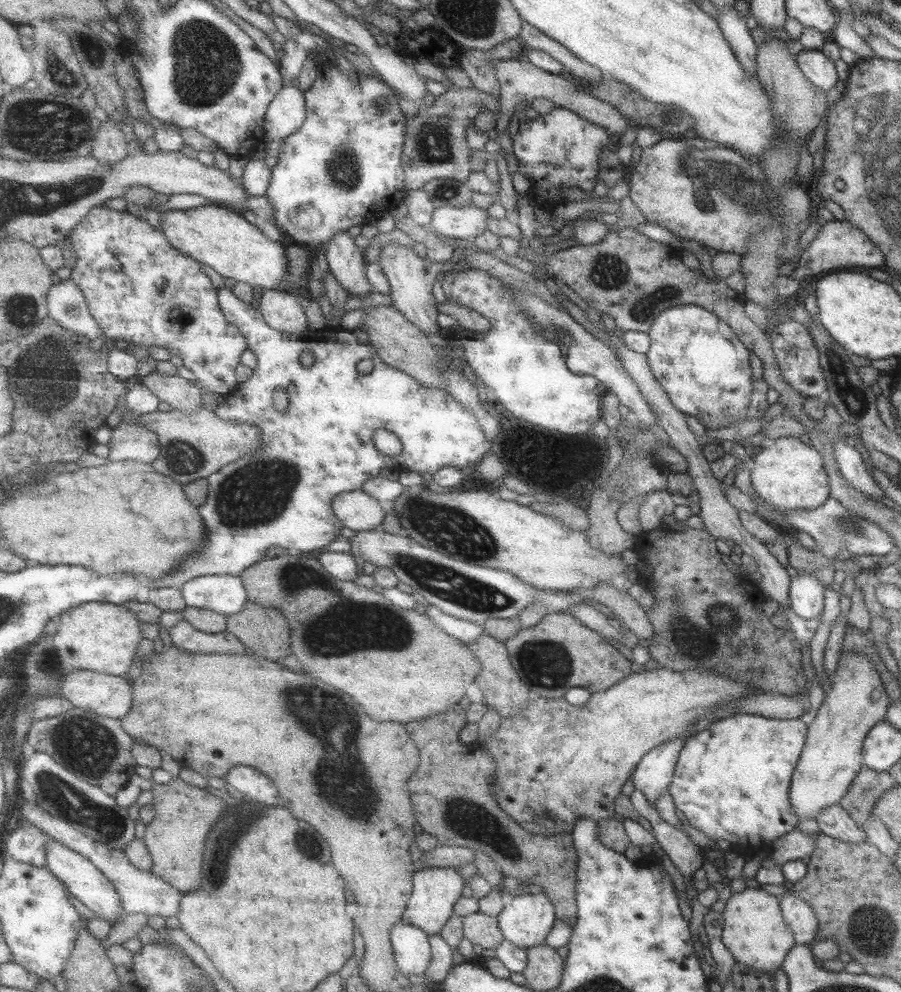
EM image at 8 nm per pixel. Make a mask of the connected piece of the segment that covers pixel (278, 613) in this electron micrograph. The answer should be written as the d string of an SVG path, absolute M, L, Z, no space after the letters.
M249 601L240 613L227 617L227 623L227 628L257 656L281 662L283 658L293 654L292 626L279 607L261 606L261 604Z

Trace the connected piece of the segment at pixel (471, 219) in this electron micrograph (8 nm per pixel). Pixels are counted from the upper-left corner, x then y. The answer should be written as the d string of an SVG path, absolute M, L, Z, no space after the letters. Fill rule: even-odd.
M473 204L455 208L454 206L434 207L427 226L440 236L451 239L477 236L486 229L484 220L487 213Z

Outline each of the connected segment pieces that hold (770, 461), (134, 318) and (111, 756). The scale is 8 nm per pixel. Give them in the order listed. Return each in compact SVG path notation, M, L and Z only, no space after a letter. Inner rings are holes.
M779 437L773 444L752 455L750 485L754 492L769 504L783 510L815 508L829 497L828 476L821 455L795 437Z
M104 205L96 206L72 230L69 238L77 258L71 279L83 290L90 311L109 343L126 340L130 346L164 347L170 355L183 360L183 365L196 375L196 382L206 391L227 396L241 385L237 369L248 348L248 339L237 326L229 323L220 307L218 289L203 272L202 262L174 247L168 236L147 220Z
M79 707L35 721L25 740L36 751L52 754L57 762L114 797L126 787L137 770L138 762L132 751L137 741L124 729L122 721Z

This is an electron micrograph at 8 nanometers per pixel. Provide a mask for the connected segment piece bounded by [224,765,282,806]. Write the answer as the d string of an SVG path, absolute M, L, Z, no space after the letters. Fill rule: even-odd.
M234 766L224 779L243 796L257 798L257 802L267 806L282 805L280 788L269 775L253 766Z

